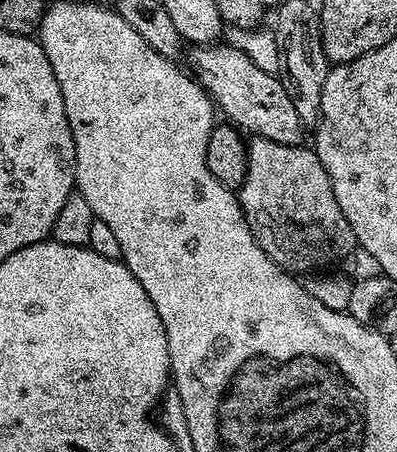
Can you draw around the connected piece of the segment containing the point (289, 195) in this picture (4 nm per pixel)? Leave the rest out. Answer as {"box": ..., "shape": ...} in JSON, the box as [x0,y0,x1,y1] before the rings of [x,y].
{"box":[237,136,356,275],"shape":[[[251,136],[246,146],[248,155],[248,171],[244,175],[242,188],[237,190],[238,202],[246,216],[248,227],[260,243],[260,247],[281,269],[295,275],[310,275],[315,271],[326,271],[337,261],[351,256],[356,249],[352,235],[352,227],[348,227],[348,219],[344,219],[344,211],[340,211],[340,203],[336,203],[336,195],[332,191],[332,183],[328,179],[328,171],[324,171],[324,163],[320,163],[318,154],[313,148],[302,145],[281,145],[272,143],[272,139]]]}

